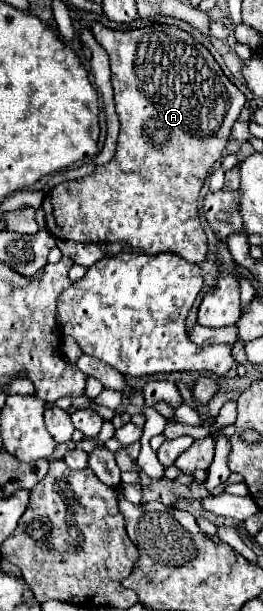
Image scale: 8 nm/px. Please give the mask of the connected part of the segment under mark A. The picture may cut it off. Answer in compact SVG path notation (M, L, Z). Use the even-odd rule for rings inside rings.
M94 22L92 26L94 38L102 44L102 48L108 52L110 58L110 70L112 70L112 88L114 88L114 102L116 102L116 114L120 118L120 134L118 134L118 148L114 158L104 164L98 166L90 176L84 176L80 180L68 180L58 184L56 188L50 190L50 194L44 198L44 212L46 212L46 226L48 230L60 238L60 240L74 240L74 242L118 242L124 240L130 244L130 248L134 250L142 250L144 254L162 254L162 252L172 252L182 256L188 262L200 264L206 258L206 234L202 230L200 224L200 216L198 216L198 196L200 196L200 188L204 186L204 178L208 176L208 170L212 168L214 162L218 162L222 158L224 146L228 142L230 136L230 128L232 124L238 120L240 110L246 104L244 94L226 78L226 74L222 72L222 68L218 66L218 62L214 60L214 56L200 44L196 42L188 32L180 30L178 26L170 26L170 24L150 24L144 28L134 28L134 30L112 30L106 26L100 26L98 22Z

